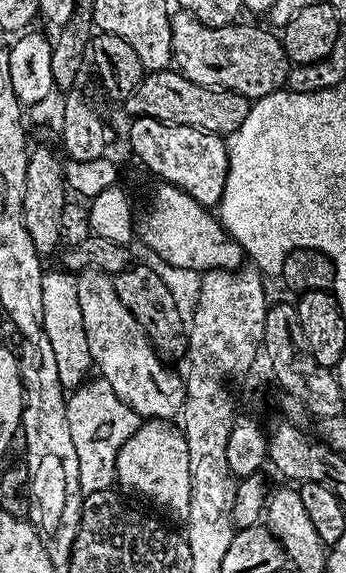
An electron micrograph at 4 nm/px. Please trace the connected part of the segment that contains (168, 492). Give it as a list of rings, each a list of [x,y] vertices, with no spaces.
[[[151,419],[142,422],[137,430],[130,435],[129,440],[119,449],[117,454],[117,478],[118,484],[122,483],[129,491],[150,499],[157,507],[162,507],[169,515],[188,516],[191,505],[191,469],[189,468],[189,454],[187,453],[187,441],[180,430],[173,428],[169,421]]]

